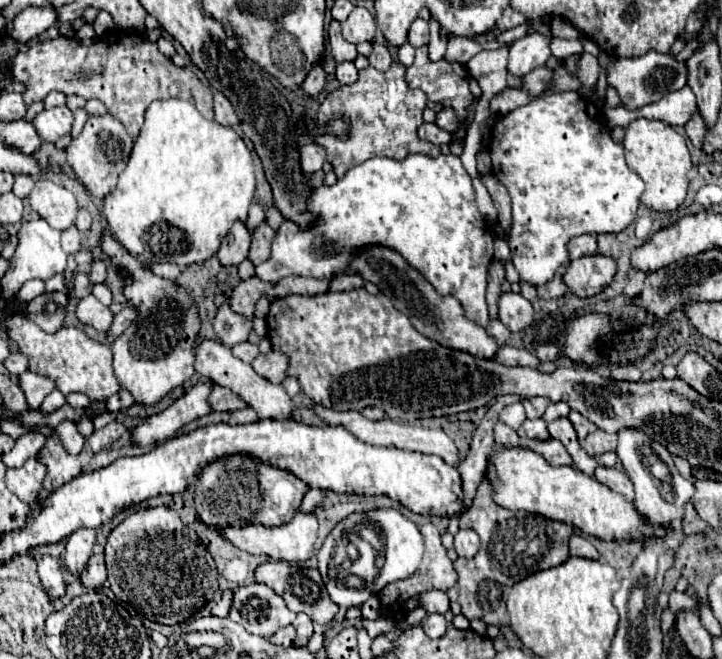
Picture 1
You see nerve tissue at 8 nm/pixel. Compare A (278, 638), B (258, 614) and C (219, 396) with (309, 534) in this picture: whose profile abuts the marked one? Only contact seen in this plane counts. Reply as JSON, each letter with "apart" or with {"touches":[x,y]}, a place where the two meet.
{"A":"apart","B":"apart","C":"apart"}

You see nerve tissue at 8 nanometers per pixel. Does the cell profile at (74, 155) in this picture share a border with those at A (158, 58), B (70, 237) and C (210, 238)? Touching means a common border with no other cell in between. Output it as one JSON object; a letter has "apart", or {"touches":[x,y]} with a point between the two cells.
{"A":{"touches":[122,124]},"B":"apart","C":{"touches":[121,172]}}

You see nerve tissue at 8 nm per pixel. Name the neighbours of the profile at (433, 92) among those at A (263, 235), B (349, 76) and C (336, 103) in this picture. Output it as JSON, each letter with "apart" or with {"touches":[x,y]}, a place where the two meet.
{"A":"apart","B":"apart","C":{"touches":[412,87]}}

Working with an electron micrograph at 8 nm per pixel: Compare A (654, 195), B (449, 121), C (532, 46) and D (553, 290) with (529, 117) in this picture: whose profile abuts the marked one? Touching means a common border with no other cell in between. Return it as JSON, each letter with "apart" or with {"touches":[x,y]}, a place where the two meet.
{"A":{"touches":[633,171]},"B":"apart","C":{"touches":[532,70]},"D":{"touches":[552,277]}}

